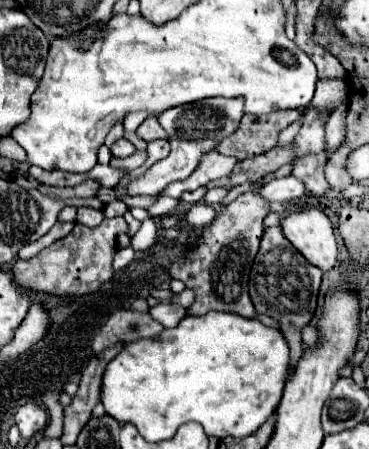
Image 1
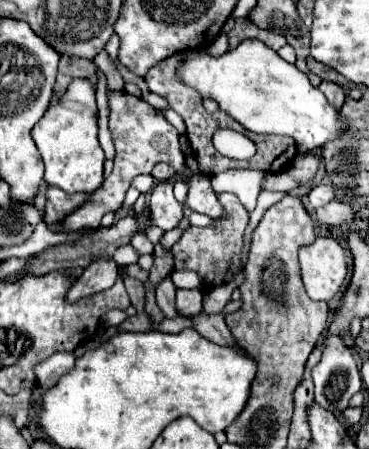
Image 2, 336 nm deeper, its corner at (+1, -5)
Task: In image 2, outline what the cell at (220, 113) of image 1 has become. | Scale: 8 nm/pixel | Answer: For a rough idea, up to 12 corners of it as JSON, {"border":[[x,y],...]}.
{"border":[[49,187],[45,223],[59,227],[63,219],[89,201],[89,193],[69,195]]}

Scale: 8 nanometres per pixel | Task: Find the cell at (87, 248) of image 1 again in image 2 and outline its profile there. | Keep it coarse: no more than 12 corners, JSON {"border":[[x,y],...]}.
{"border":[[131,245],[115,251],[115,261],[121,265],[137,263],[139,255]]}

